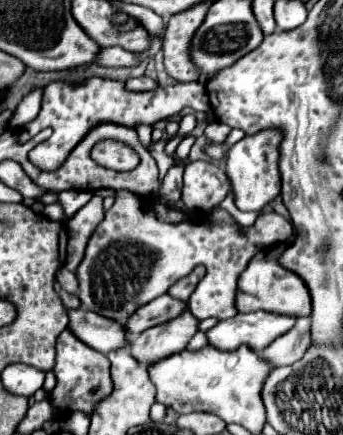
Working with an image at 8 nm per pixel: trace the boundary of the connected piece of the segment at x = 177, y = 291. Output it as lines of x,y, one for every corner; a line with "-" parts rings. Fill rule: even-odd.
195,268
187,278
179,280
179,282
169,290
169,294
171,294
173,298
179,298
179,300
189,300
189,296
193,294
195,286
199,284
199,280
201,280
203,276
205,276
205,268

